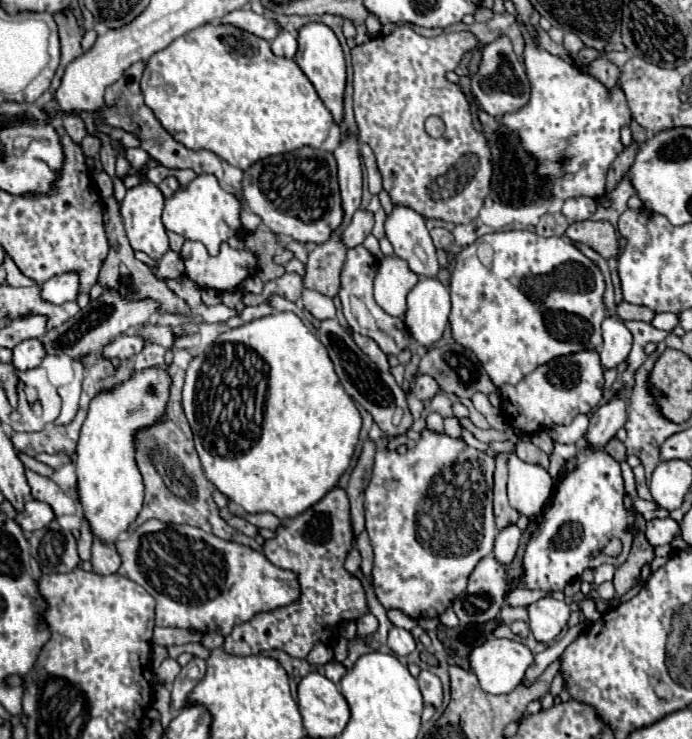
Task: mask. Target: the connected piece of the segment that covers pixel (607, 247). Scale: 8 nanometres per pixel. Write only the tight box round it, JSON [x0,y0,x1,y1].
[563,221,619,259]

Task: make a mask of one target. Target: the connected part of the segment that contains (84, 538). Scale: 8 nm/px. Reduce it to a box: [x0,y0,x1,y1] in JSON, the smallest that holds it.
[77,519,93,561]

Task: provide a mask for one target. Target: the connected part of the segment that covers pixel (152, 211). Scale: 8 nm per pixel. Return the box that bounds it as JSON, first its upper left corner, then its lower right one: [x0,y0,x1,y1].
[121,181,169,261]

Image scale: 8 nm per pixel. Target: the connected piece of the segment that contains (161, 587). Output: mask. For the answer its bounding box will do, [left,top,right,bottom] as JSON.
[115,519,299,637]

